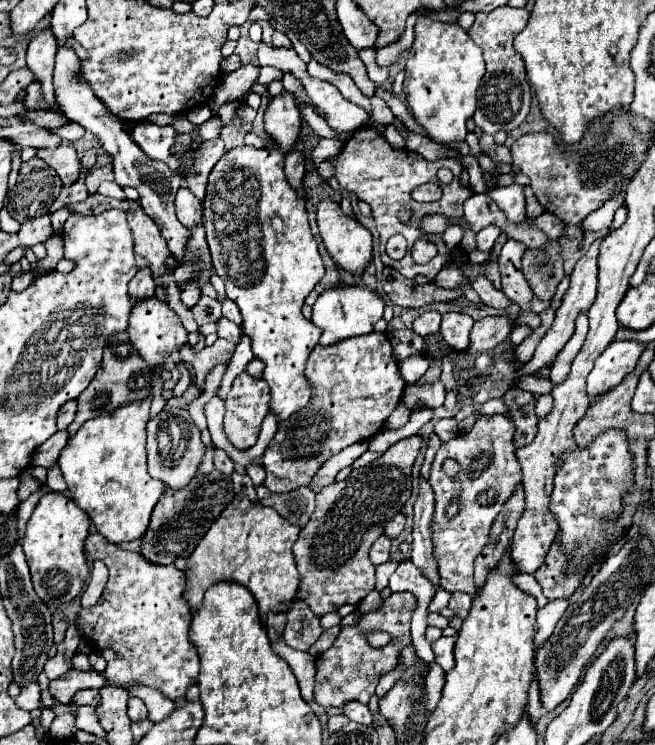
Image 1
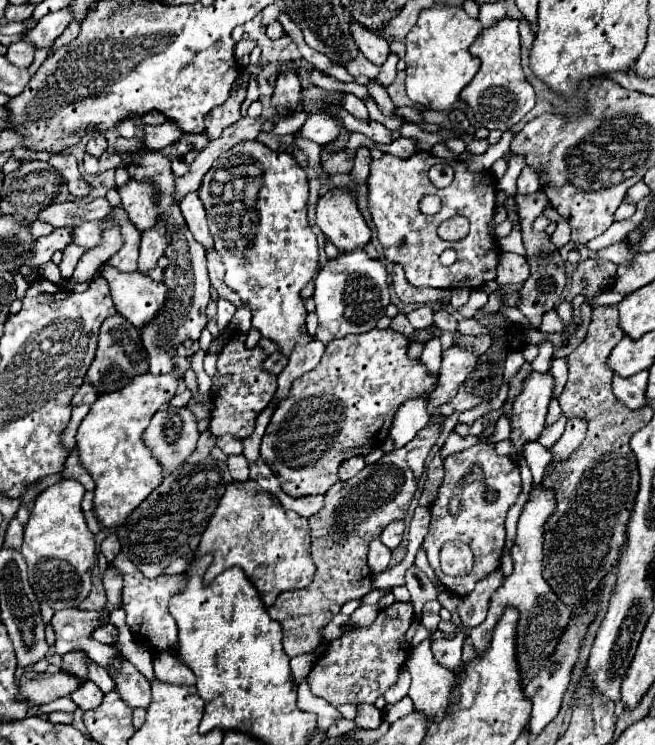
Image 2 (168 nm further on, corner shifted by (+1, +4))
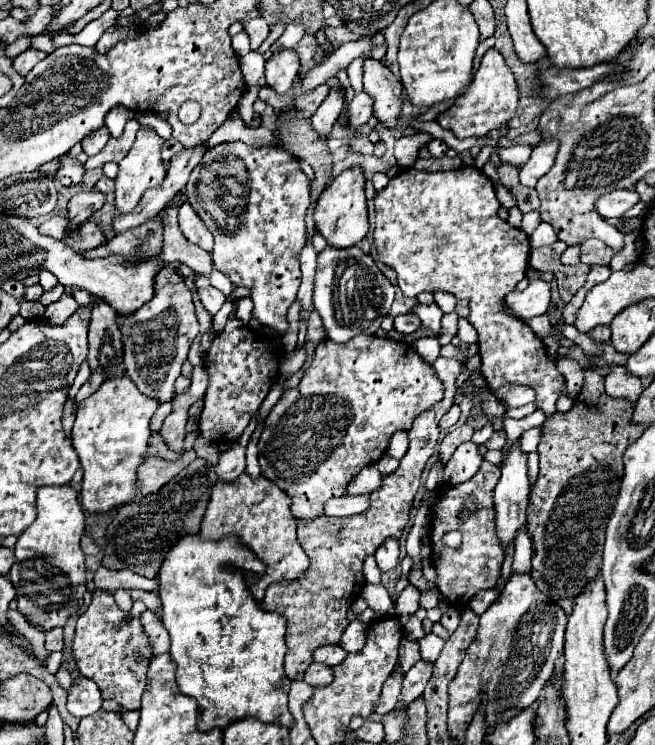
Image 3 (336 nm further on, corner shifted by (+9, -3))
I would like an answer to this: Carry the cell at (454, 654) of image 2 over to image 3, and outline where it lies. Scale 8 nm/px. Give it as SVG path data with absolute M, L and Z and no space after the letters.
M418 660L418 662L402 676L402 692L400 692L398 704L396 704L398 710L406 708L412 700L416 700L416 698L424 692L424 686L426 686L426 682L428 682L430 676L432 676L432 668L434 668L432 664Z

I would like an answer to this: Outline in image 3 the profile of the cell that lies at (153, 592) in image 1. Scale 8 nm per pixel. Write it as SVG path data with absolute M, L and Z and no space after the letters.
M132 590L132 598L142 600L142 602L148 606L148 610L154 610L158 616L162 614L162 612L160 612L160 600L158 600L158 594L154 594L154 592L144 592L144 590Z

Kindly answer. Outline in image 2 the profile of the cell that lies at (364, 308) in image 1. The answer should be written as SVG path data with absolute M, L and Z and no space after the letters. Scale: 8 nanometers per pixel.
M362 249L340 253L336 261L328 261L316 275L314 303L318 315L316 339L328 343L344 335L366 333L376 327L390 303L390 279L386 267L378 259L370 259Z

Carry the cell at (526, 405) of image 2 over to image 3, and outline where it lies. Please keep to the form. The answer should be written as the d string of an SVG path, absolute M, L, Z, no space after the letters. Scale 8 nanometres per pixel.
M518 442L506 456L502 466L502 478L494 490L496 502L496 534L506 550L514 540L520 528L526 526L526 506L528 506L528 472L526 472L526 454L522 454Z

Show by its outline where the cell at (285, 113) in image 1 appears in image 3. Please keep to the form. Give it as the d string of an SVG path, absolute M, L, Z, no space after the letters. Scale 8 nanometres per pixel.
M278 48L266 60L266 82L278 94L284 94L286 90L292 88L294 80L298 78L298 68L300 68L298 54L288 48Z

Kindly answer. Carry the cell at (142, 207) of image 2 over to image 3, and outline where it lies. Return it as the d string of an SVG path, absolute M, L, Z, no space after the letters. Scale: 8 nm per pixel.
M140 126L138 134L136 134L136 142L134 142L132 150L128 152L128 156L120 162L120 170L118 170L118 176L116 176L116 208L122 214L136 208L136 204L142 198L142 192L158 186L164 180L166 166L164 166L162 156L160 156L162 144L164 144L164 140L152 128Z

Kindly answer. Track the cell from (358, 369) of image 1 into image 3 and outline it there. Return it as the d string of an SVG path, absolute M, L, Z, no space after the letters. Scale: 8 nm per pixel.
M366 334L354 336L342 344L322 340L316 346L314 360L300 386L286 390L266 418L266 426L258 442L262 474L292 498L290 508L296 518L314 520L324 514L324 504L330 498L348 496L348 484L362 468L376 464L376 460L384 456L394 432L410 430L414 418L434 408L442 398L444 386L436 376L436 370L404 342Z

